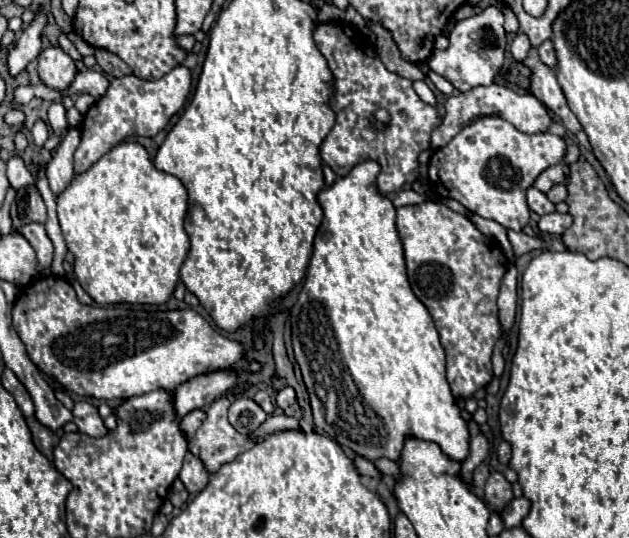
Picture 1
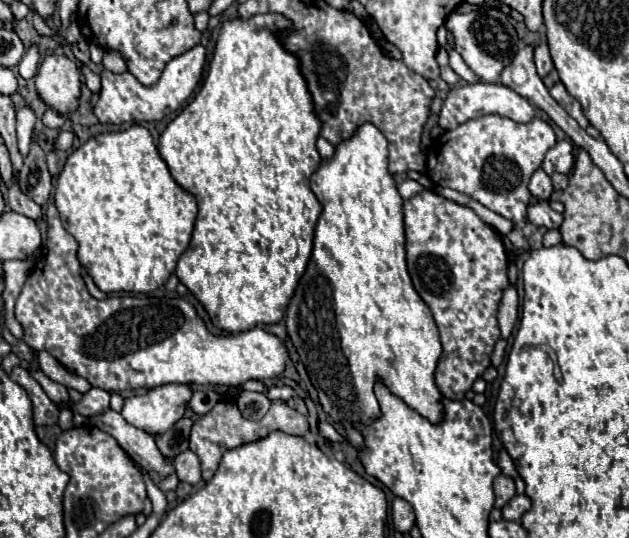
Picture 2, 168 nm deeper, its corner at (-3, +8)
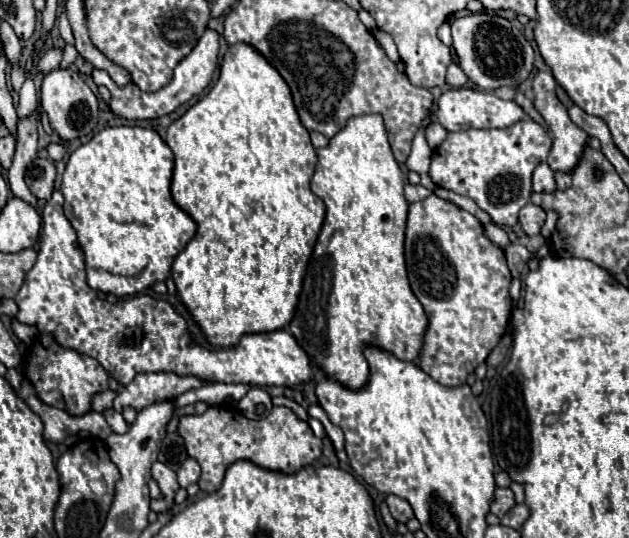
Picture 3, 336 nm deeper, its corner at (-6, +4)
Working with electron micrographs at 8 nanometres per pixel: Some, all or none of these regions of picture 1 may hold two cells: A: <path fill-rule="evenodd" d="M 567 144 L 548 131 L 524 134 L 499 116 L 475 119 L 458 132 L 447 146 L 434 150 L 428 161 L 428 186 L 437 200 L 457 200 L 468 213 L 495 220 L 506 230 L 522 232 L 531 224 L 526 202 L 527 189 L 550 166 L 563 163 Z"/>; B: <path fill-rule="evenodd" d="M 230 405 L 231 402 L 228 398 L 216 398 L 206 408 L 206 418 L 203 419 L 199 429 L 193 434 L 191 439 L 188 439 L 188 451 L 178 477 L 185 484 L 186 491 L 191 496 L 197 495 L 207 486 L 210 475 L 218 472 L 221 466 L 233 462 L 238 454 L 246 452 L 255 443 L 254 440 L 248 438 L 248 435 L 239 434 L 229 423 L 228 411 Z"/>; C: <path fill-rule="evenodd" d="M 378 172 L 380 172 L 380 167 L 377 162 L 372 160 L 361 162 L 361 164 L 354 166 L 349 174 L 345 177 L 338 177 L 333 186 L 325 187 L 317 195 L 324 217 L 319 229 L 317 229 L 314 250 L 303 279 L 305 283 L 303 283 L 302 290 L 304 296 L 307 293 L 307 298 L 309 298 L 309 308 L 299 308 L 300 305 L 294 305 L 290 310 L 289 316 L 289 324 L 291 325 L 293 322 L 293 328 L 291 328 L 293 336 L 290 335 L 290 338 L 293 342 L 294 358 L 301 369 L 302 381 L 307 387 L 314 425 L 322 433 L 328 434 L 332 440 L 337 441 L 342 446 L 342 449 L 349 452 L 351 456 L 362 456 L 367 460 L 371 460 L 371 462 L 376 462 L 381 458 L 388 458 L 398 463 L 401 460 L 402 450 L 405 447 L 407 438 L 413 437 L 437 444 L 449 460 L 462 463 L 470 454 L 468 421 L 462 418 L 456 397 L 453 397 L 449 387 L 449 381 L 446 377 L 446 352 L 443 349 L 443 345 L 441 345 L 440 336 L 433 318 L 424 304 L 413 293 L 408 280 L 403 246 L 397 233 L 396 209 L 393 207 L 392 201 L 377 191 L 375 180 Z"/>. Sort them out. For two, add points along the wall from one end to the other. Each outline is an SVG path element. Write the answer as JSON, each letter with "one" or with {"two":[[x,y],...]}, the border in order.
{"A":"one","B":{"two":[[188,451],[194,453],[202,461],[209,475]]},"C":"one"}

